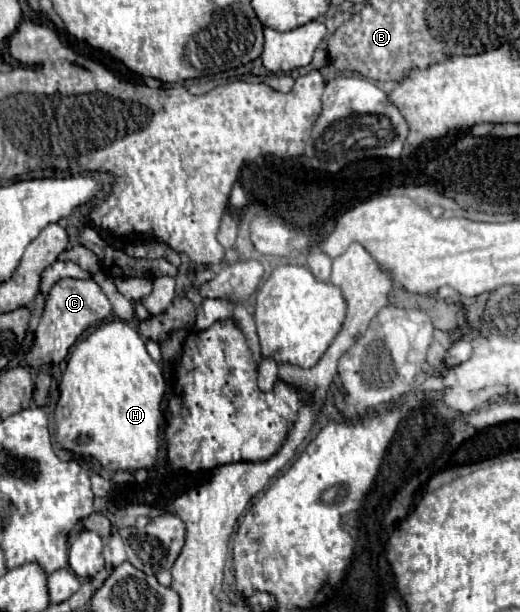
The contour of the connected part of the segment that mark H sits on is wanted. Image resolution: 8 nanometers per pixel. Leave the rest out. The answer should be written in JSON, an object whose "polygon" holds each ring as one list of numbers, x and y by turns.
{"polygon":[[123,320,105,322,71,352,59,382,55,438,65,450,93,456,109,472,151,468,159,448,163,392,163,372,151,360,139,332]]}

